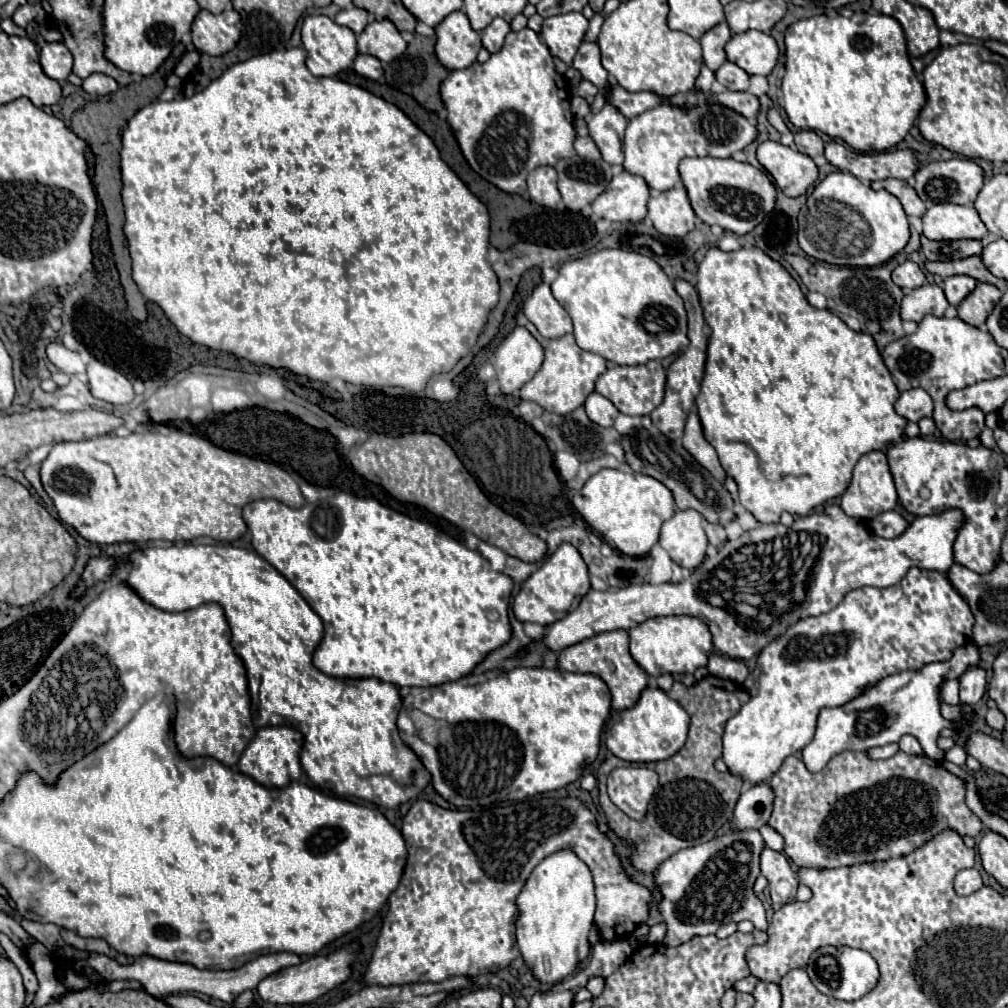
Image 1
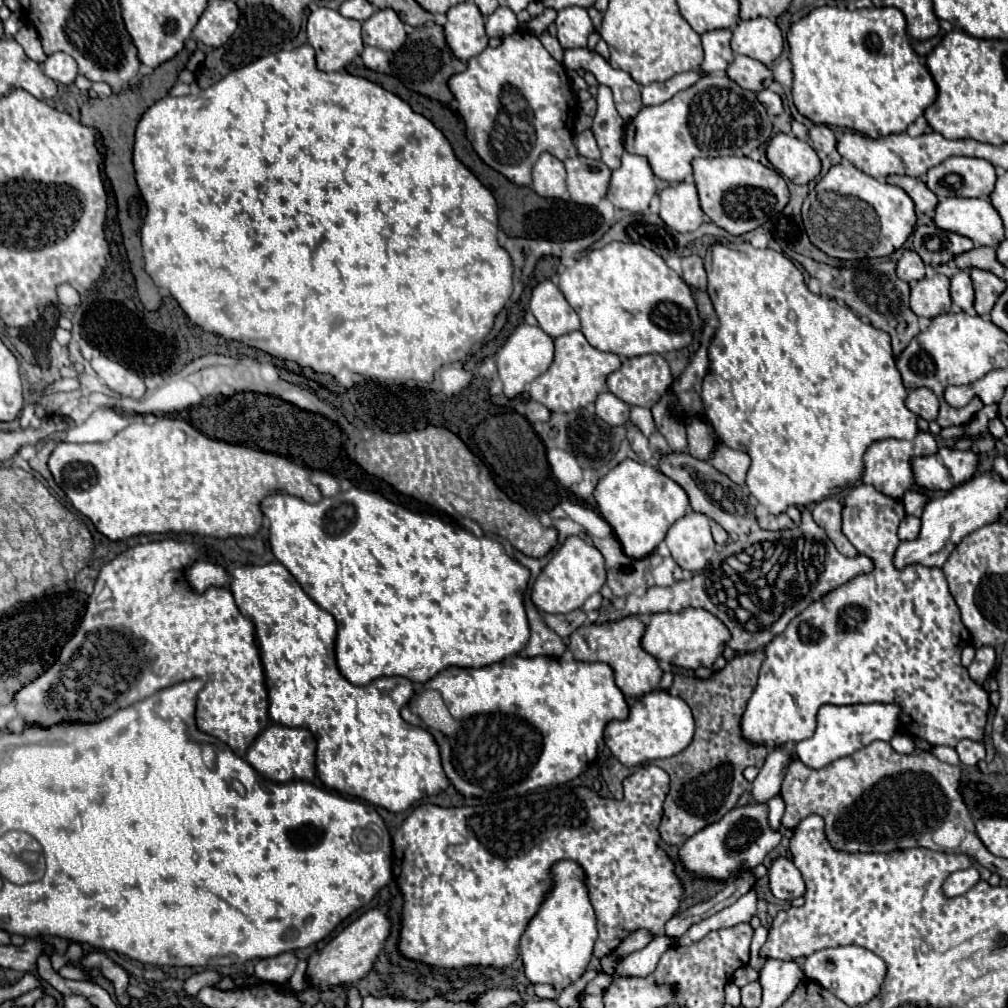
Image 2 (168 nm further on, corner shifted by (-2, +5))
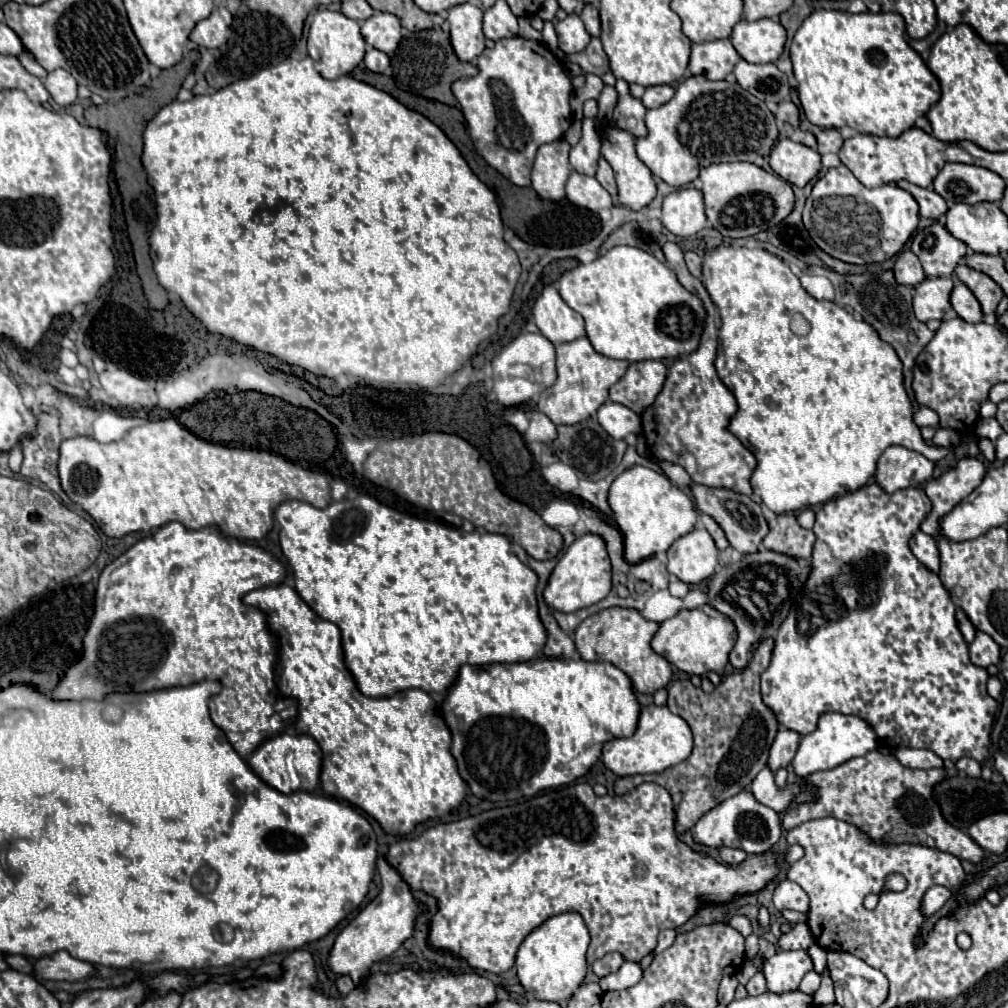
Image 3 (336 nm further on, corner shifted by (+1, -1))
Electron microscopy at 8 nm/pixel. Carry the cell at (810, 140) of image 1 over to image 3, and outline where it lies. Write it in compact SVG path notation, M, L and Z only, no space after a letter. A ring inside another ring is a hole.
M820 129L816 131L816 139L818 139L818 153L838 153L844 139L836 129Z

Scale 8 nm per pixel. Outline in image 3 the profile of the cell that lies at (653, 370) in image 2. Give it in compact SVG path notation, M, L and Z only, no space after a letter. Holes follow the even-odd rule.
M660 361L630 363L626 375L610 387L610 399L626 405L634 413L650 407L666 381L666 367Z

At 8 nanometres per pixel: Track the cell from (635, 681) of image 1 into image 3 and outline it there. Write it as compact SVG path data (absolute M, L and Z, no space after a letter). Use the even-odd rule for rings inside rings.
M610 607L584 619L574 633L574 643L584 661L608 661L632 679L638 693L656 693L658 689L666 687L672 677L672 665L650 647L658 627L660 623L644 619L638 609Z

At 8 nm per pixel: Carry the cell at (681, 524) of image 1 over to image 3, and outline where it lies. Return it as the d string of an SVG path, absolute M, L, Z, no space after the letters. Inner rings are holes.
M698 521L692 533L674 541L668 549L668 571L688 585L706 581L718 565L718 549L714 539Z

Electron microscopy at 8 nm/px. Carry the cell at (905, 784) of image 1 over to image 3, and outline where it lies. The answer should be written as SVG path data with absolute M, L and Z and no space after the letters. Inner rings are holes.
M870 751L834 769L818 771L808 779L802 779L818 787L818 801L788 809L782 817L782 827L790 831L810 819L836 817L866 831L874 843L920 843L948 851L958 859L978 863L984 857L982 847L960 829L948 825L940 813L940 807L932 799L932 787L942 779L942 769L910 769L904 767L894 755Z

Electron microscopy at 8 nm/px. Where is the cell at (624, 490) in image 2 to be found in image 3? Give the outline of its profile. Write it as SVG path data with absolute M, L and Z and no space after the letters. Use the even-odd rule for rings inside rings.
M640 465L626 469L614 479L608 501L614 511L614 521L624 535L624 557L628 563L638 563L658 551L668 551L678 537L694 529L698 519L694 503L684 491L672 485L666 475Z

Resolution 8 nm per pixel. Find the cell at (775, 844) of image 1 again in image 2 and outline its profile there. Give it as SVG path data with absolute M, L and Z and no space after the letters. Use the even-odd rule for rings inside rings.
M773 797L769 803L769 827L773 827L773 831L781 829L781 817L783 817L783 799L781 797Z

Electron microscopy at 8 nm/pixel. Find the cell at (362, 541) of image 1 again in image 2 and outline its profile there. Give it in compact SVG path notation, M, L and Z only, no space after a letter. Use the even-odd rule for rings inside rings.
M351 487L345 493L337 493L335 497L321 499L319 503L307 503L303 499L275 493L269 495L261 501L261 511L269 519L269 543L273 555L289 569L289 573L299 581L303 591L325 611L329 611L335 621L337 621L337 641L335 641L335 659L341 675L351 681L353 685L367 685L373 679L379 677L391 677L391 675L401 675L407 677L413 683L425 683L433 679L437 673L449 669L449 667L485 667L497 661L503 661L509 655L519 653L527 639L529 639L529 625L523 609L523 591L527 589L527 579L529 579L529 569L525 569L521 563L505 555L505 549L501 543L489 537L475 537L471 531L465 531L459 525L449 525L443 523L441 519L433 515L419 515L411 513L409 509L395 505L387 501L379 493L369 493L361 491L357 487Z

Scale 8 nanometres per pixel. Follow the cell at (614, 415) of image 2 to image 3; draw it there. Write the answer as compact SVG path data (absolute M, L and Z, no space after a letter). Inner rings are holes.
M608 401L598 409L598 421L614 439L624 439L630 433L638 435L642 429L640 417L626 405L614 401Z

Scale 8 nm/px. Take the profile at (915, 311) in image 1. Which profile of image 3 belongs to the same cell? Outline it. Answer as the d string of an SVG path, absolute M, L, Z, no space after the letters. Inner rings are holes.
M926 277L914 295L914 313L918 321L944 319L944 315L952 309L950 293L954 283L950 277Z

